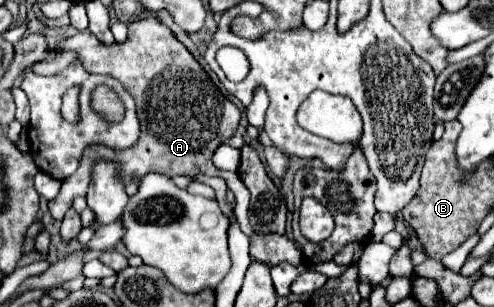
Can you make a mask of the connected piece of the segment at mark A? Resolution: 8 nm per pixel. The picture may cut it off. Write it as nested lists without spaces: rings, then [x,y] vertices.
[[[146,16],[142,20],[128,24],[128,38],[122,44],[100,44],[100,40],[92,36],[92,32],[84,30],[72,38],[62,40],[54,48],[54,52],[74,52],[78,60],[84,64],[84,68],[88,68],[88,72],[110,74],[118,78],[136,100],[138,118],[142,126],[142,136],[138,144],[128,150],[118,152],[106,146],[96,146],[96,148],[92,146],[84,152],[80,168],[62,182],[60,194],[48,204],[54,220],[64,218],[66,210],[72,206],[72,200],[76,196],[86,196],[92,164],[96,164],[96,160],[116,160],[120,168],[124,168],[124,184],[132,180],[138,182],[148,172],[158,172],[168,178],[186,176],[190,180],[194,180],[196,174],[200,172],[206,176],[224,178],[228,188],[234,192],[236,196],[234,210],[242,232],[246,232],[246,236],[250,238],[250,256],[266,264],[278,264],[278,262],[290,262],[292,266],[302,264],[302,252],[292,240],[278,234],[258,234],[252,228],[248,220],[248,202],[250,202],[248,188],[244,188],[242,180],[236,174],[216,170],[216,166],[212,164],[214,150],[234,136],[240,120],[240,110],[228,98],[222,96],[222,92],[204,72],[204,68],[174,36],[174,32],[160,22],[160,18]]]

